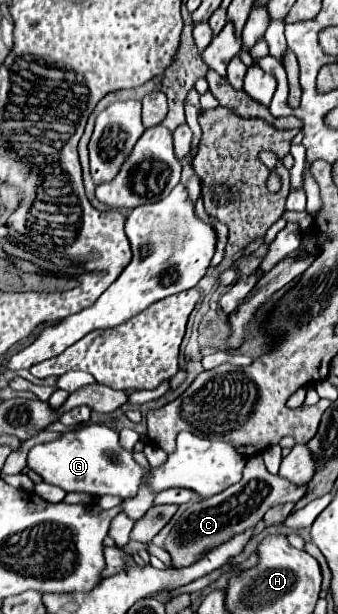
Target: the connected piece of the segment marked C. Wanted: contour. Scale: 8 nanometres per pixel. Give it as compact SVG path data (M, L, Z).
M251 456L247 460L243 478L229 486L227 490L203 500L203 502L195 502L191 508L187 508L177 526L171 530L171 534L165 540L165 550L171 554L173 558L173 566L191 566L195 560L199 560L207 550L213 550L215 546L221 546L223 542L231 540L233 536L253 528L263 514L277 506L277 504L285 504L285 502L297 502L305 492L305 486L295 486L289 484L287 480L267 472L263 458L261 456Z

